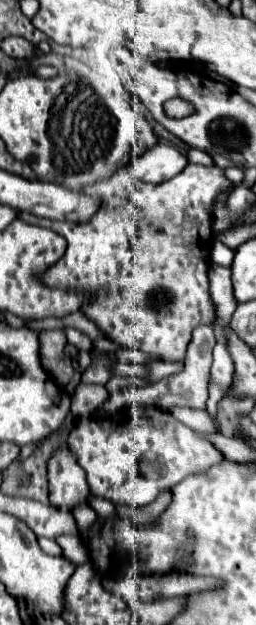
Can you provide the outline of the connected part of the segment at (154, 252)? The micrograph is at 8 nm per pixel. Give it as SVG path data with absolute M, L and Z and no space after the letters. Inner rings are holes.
M187 164L177 178L169 182L161 182L157 186L135 180L127 168L117 170L105 182L95 182L93 186L79 188L83 194L93 194L105 202L101 210L87 222L57 222L49 218L37 218L33 214L19 212L19 220L27 224L37 224L45 228L53 228L67 240L65 256L49 266L39 280L49 288L63 288L79 292L85 302L81 312L97 324L97 328L121 348L141 350L155 360L165 362L183 362L187 354L187 346L191 342L193 328L197 326L213 326L217 318L217 308L213 306L209 294L209 254L211 254L211 220L213 220L213 204L221 194L227 194L235 188L231 180L223 176L217 166L199 166Z

